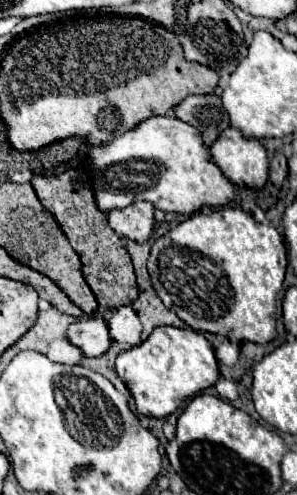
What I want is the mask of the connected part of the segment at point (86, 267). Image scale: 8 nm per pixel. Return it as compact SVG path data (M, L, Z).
M67 167L63 173L57 177L43 177L35 175L31 181L39 201L43 207L57 219L59 227L63 229L65 237L69 239L71 247L81 259L81 271L91 287L93 295L97 297L97 303L107 309L117 309L123 305L131 305L137 295L137 283L135 283L135 273L131 265L131 257L127 249L123 247L123 241L109 229L107 215L93 205L93 191L89 189L89 177L85 177L83 169L73 169Z

